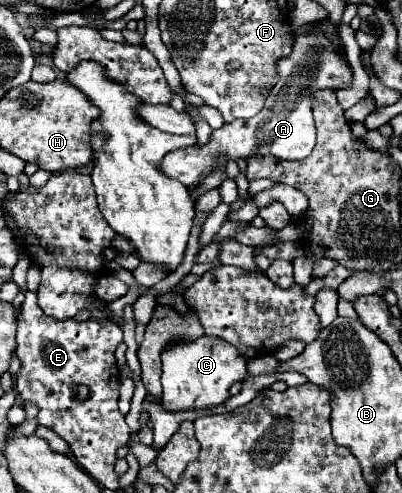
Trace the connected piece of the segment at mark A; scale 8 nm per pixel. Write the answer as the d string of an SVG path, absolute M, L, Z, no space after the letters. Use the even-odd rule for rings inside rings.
M318 21L310 23L310 33L296 35L292 43L292 53L284 59L276 61L278 79L276 85L268 91L264 109L244 121L232 121L222 125L220 129L212 131L208 143L204 145L192 145L182 147L176 151L166 153L166 159L162 163L162 171L170 175L172 179L178 179L186 187L192 187L200 181L202 175L224 169L228 161L240 161L250 159L260 151L260 155L274 155L276 159L288 159L288 161L300 161L308 157L316 143L316 127L312 119L312 101L314 93L318 89L348 89L354 83L354 73L348 63L348 57L338 51L338 47L332 43L332 39L320 29Z

